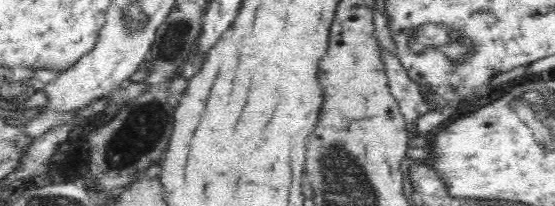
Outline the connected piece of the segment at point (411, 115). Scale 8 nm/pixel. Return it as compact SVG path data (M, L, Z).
M379 44L377 49L379 49L381 61L384 62L390 91L398 102L399 110L404 116L406 125L408 125L408 132L414 136L417 134L417 121L422 115L428 113L428 106L425 105L424 99L420 97L416 82L408 77L406 68L400 64L398 56L382 49Z

